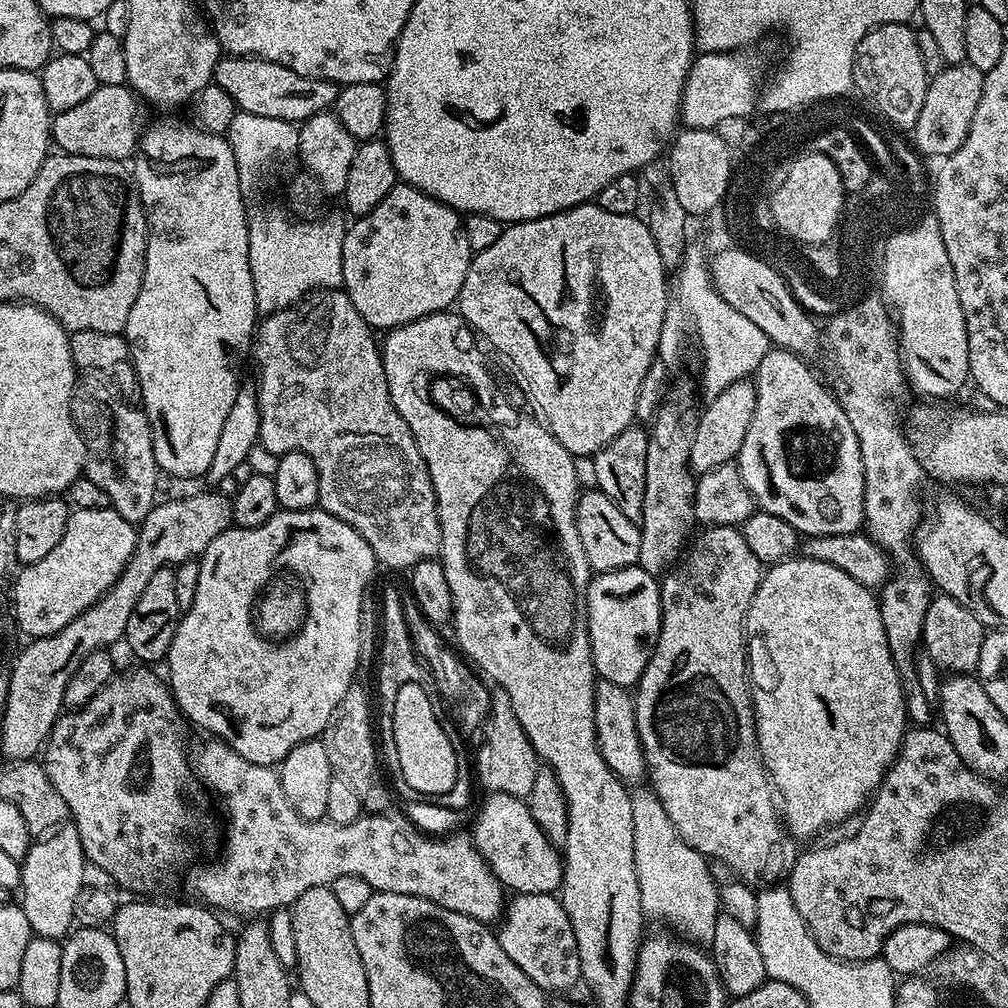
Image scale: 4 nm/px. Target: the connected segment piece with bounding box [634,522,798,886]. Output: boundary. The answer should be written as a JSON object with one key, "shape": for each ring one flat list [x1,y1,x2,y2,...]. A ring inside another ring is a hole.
{"shape":[[727,522,717,523,716,528,708,528,687,549,686,555,663,577,660,585,660,633,658,642,653,648,648,665,634,688,636,701,636,721,638,734,642,742,644,757,648,763,647,779,652,779,651,791,662,802,662,810,666,810,666,818,674,822,674,830,682,838,682,842,698,850,709,861,717,860,728,868,733,868,741,881,752,886,776,886,791,872,798,855,798,844,795,839,786,839,782,827,782,816,778,811,778,800,769,781,768,772,764,768,764,760,760,757,760,749,756,746,756,712,752,708,752,694,748,678,748,661,746,659,746,621,748,607,760,585,762,563,750,547,746,546,741,529]]}

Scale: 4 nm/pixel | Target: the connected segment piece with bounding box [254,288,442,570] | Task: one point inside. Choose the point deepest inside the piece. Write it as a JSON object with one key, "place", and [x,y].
{"place":[322,391]}

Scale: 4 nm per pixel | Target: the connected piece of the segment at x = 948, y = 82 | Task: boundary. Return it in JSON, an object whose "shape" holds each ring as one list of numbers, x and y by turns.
{"shape":[[966,62,949,64,944,67,942,74,929,79,916,127,910,132,914,147,921,157,943,158,954,154,954,150,966,142,966,134,970,134,970,122,974,122,974,110,978,110,978,98,982,98,983,85,984,73]]}

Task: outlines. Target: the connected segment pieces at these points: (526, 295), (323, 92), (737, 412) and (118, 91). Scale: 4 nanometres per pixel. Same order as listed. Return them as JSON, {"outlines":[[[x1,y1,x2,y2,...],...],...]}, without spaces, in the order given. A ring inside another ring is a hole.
{"outlines":[[[594,202,587,204,579,204,576,208,568,208,565,212,555,212,549,216,543,216,542,218,534,218,533,220,523,220,517,224,509,224,503,229,501,237,498,238,494,246,489,246,486,250,475,253,472,257,472,265,468,267,468,273,466,274,466,282,462,282,462,290,460,291,460,298,458,301,459,315,463,316,464,323,469,329,477,328,510,363,516,367,518,375,524,379,524,384,528,387,528,396,536,403,536,408,541,412,539,415,542,417,543,423,546,425,549,432,551,432,553,438,560,443,561,448,565,448,573,458,581,458,580,456,588,456,587,458,595,457,596,453,602,451,604,447,614,438,618,438,618,434,622,434,622,430,633,427,634,421,632,420,636,416,636,403,640,400,640,383,648,376,648,371,652,368,652,363,655,365,658,360,658,353,656,347,660,341,660,335,662,334,662,322,666,318,666,310,668,309,668,302,670,299,670,280,666,275,666,269,662,258,658,254,658,246,654,242,654,238,650,234,647,223,643,219,639,220,639,215,633,214,627,216,626,214,609,214,608,211,602,210]],[[225,55,216,63,214,83,230,94,241,112,293,122,303,122,314,114,329,111,335,105,338,91,337,85,328,80,306,78,302,74,294,74,294,70,286,66,260,60,256,56]],[[745,378,726,386,717,396,707,401,708,409,699,413,694,430,694,442,690,442,688,466,696,474,711,474,723,464,731,464,739,457,746,430,754,418,756,405,756,386,751,379]],[[127,84,98,86,86,102,70,106,70,110,55,113,52,140,61,153,70,156,110,158,127,161,137,151,142,135,140,124,141,101],[129,155,129,156,128,156],[128,156,128,157,127,157]]]}

